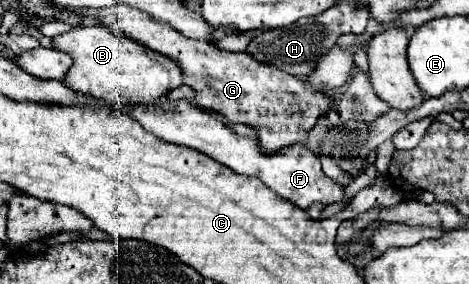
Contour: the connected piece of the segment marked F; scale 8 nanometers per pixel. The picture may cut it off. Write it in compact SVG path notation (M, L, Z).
M163 101L163 107L133 107L131 117L143 125L143 129L159 135L163 141L179 143L197 151L203 151L205 155L211 155L215 161L227 165L239 175L251 175L261 179L271 191L281 195L283 199L289 199L301 209L311 207L311 203L339 203L343 201L343 185L337 185L337 181L329 179L319 163L319 155L305 147L305 143L293 143L289 147L283 147L275 153L265 153L259 145L257 137L243 137L233 133L223 119L217 115L191 105L189 101Z

